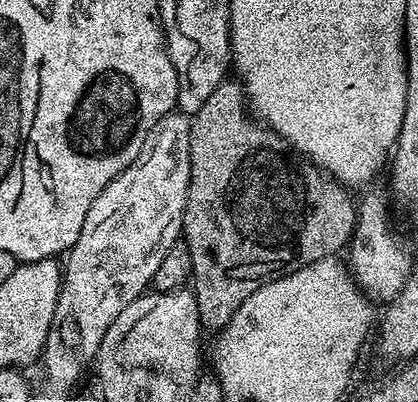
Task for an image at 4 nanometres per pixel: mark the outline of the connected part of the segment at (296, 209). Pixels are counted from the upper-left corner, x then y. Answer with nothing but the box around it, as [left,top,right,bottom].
[181,79,356,334]

